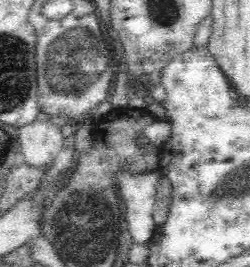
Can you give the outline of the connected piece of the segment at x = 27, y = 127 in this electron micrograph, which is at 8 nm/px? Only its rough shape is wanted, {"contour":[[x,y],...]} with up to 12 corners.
{"contour":[[48,119],[21,125],[24,160],[41,167],[56,159],[64,138]]}

